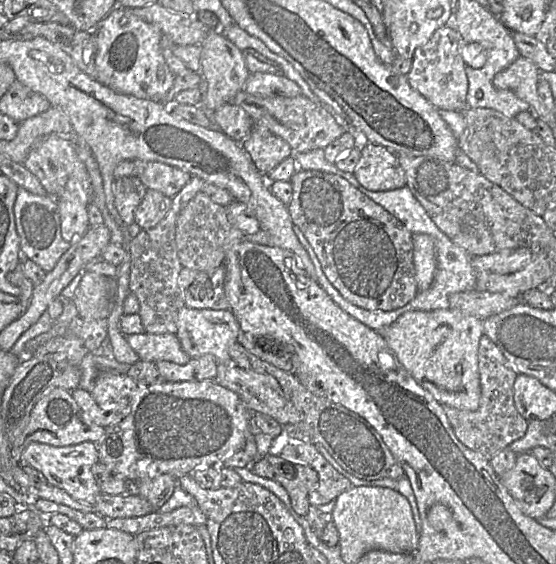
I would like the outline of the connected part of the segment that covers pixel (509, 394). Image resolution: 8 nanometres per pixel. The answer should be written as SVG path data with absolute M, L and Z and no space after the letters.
M485 334L479 341L478 371L481 395L477 410L466 411L447 405L442 406L457 439L490 461L496 453L525 435L528 422L518 413L514 405L514 382L518 373Z

